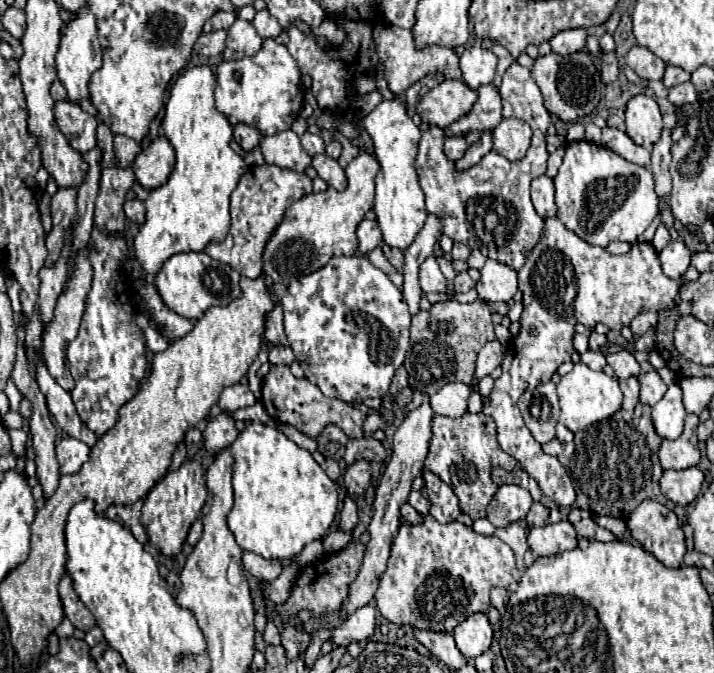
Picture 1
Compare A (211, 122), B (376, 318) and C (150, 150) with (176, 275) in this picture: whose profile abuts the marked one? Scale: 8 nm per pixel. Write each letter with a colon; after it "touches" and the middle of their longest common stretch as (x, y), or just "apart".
A: touches (159, 293)
B: apart
C: apart

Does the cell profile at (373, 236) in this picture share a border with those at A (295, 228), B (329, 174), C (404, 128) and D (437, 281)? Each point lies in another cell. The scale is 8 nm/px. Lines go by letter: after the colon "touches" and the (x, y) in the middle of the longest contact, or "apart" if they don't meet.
A: touches (356, 234)
B: apart
C: touches (379, 229)
D: apart

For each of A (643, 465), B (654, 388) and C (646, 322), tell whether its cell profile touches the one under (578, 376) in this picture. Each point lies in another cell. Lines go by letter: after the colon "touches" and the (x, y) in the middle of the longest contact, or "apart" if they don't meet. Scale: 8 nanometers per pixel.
A: touches (597, 422)
B: apart
C: apart

